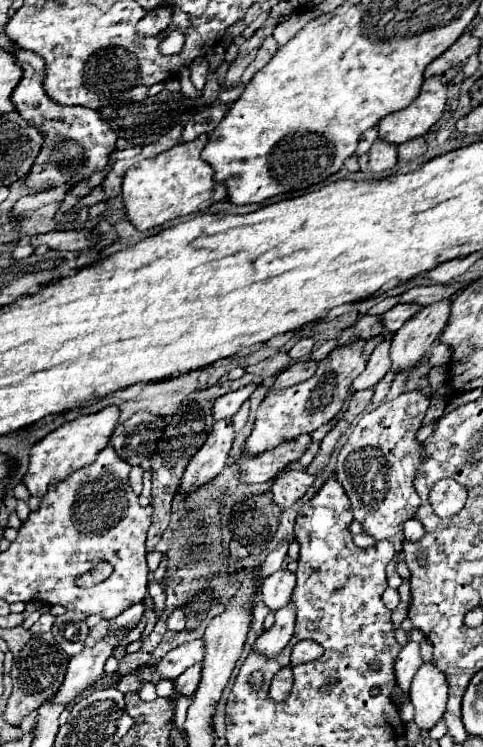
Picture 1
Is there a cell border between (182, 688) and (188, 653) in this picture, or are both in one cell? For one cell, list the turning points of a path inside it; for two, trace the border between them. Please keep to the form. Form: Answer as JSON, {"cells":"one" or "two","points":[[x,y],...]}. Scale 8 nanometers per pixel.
{"cells":"two","points":[[173,681],[175,681],[179,676],[181,676],[181,674],[183,674],[183,672],[185,672],[187,668],[190,668],[195,664],[202,663]]}

